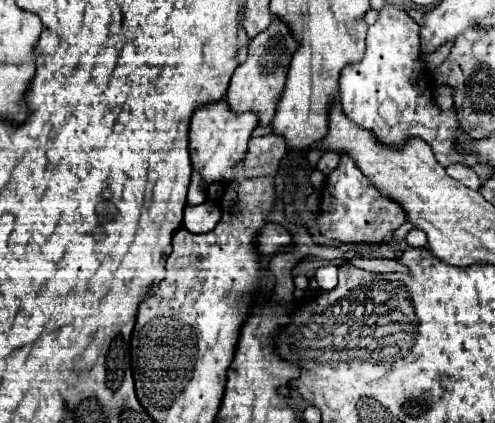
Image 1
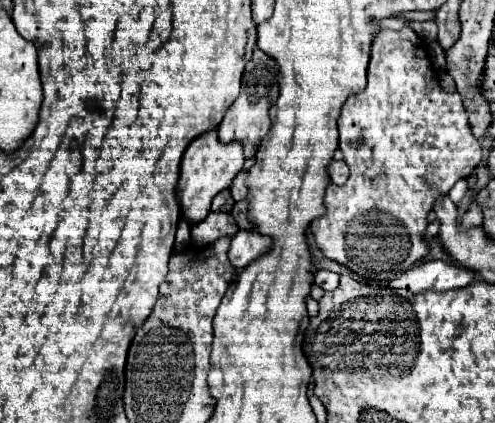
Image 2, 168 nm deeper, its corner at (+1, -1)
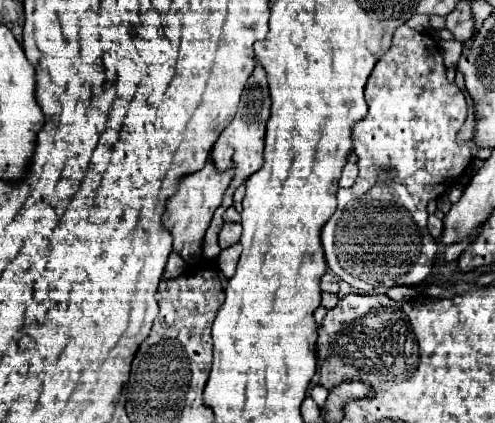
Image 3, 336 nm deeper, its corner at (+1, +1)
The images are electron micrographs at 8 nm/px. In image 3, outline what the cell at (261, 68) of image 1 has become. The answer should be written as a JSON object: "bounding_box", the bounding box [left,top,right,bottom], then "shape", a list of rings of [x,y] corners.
{"bounding_box":[203,63,271,245],"shape":[[[257,63],[257,67],[253,69],[247,85],[245,85],[245,91],[241,95],[241,103],[239,103],[239,109],[237,109],[237,115],[233,117],[233,121],[223,129],[223,133],[219,135],[219,139],[215,141],[213,145],[213,151],[211,151],[211,157],[217,165],[217,169],[227,169],[227,167],[235,167],[235,177],[231,181],[231,185],[227,187],[225,195],[223,195],[223,203],[221,207],[215,211],[213,215],[213,221],[205,233],[205,239],[203,243],[205,245],[217,245],[217,233],[223,225],[223,219],[221,215],[225,213],[227,207],[233,205],[233,191],[249,177],[253,175],[257,169],[261,169],[263,165],[263,143],[265,143],[265,123],[269,119],[269,113],[271,113],[271,99],[269,99],[269,87],[267,87],[267,73],[265,69]]]}

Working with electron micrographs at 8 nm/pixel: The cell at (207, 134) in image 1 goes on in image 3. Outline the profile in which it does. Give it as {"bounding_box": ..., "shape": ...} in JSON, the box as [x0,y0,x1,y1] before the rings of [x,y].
{"bounding_box":[163,159,233,261],"shape":[[[209,159],[205,167],[199,169],[197,173],[185,175],[179,181],[179,187],[173,193],[173,197],[169,197],[167,209],[163,213],[163,225],[173,235],[173,251],[177,251],[185,261],[195,261],[201,255],[203,235],[211,223],[213,211],[221,205],[223,193],[229,187],[231,179],[233,179],[233,169],[219,171],[215,169],[215,163]]]}

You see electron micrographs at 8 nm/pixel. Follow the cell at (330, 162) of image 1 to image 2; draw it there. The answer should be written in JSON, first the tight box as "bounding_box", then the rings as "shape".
{"bounding_box":[329,161,349,185],"shape":[[[333,161],[329,165],[329,175],[331,175],[331,181],[335,185],[343,185],[349,177],[349,167],[343,163],[343,161]]]}

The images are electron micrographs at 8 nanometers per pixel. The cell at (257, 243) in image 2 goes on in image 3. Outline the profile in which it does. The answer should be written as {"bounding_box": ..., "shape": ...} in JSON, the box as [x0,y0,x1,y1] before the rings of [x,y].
{"bounding_box":[217,243,241,277],"shape":[[[235,243],[235,245],[231,245],[229,249],[223,249],[223,251],[219,253],[217,265],[219,265],[219,269],[223,271],[225,277],[233,277],[235,267],[237,267],[237,261],[239,261],[239,255],[241,255],[241,245],[239,245],[239,243]]]}

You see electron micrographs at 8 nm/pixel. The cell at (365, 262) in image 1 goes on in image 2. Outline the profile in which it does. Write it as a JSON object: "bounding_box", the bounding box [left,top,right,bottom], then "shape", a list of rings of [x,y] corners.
{"bounding_box":[389,261,477,293],"shape":[[[425,261],[401,273],[389,285],[393,285],[395,289],[409,289],[411,293],[421,293],[421,291],[447,291],[465,287],[471,285],[475,279],[477,279],[475,273],[463,267],[455,267],[445,261]]]}

